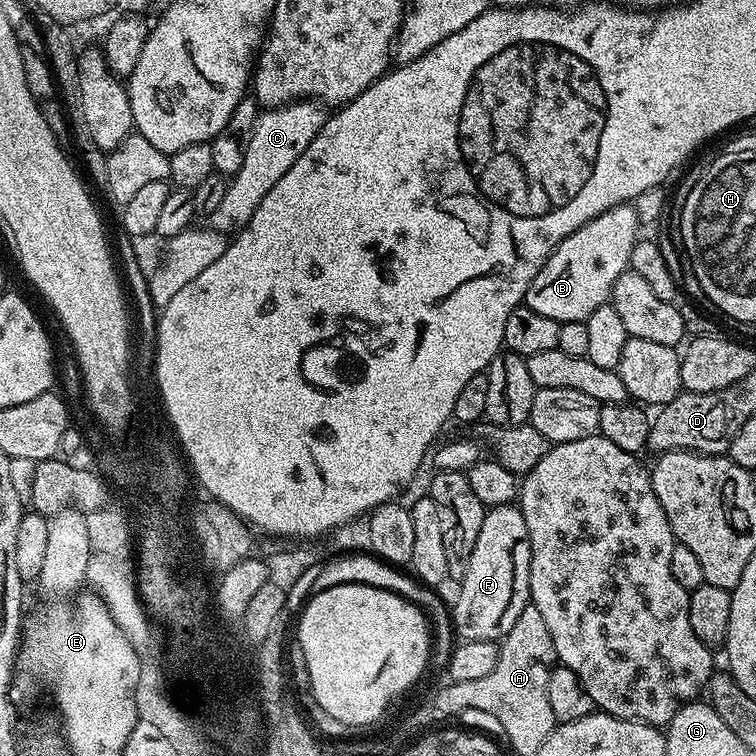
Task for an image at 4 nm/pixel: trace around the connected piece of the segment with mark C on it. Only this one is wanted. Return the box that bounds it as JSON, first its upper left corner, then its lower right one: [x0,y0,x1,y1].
[228,102,325,234]

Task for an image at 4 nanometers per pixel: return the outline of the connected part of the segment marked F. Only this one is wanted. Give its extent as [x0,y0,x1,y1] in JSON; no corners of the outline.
[451,503,530,642]

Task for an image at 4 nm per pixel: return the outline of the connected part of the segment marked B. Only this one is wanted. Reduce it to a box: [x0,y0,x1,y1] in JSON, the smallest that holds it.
[523,203,642,324]

